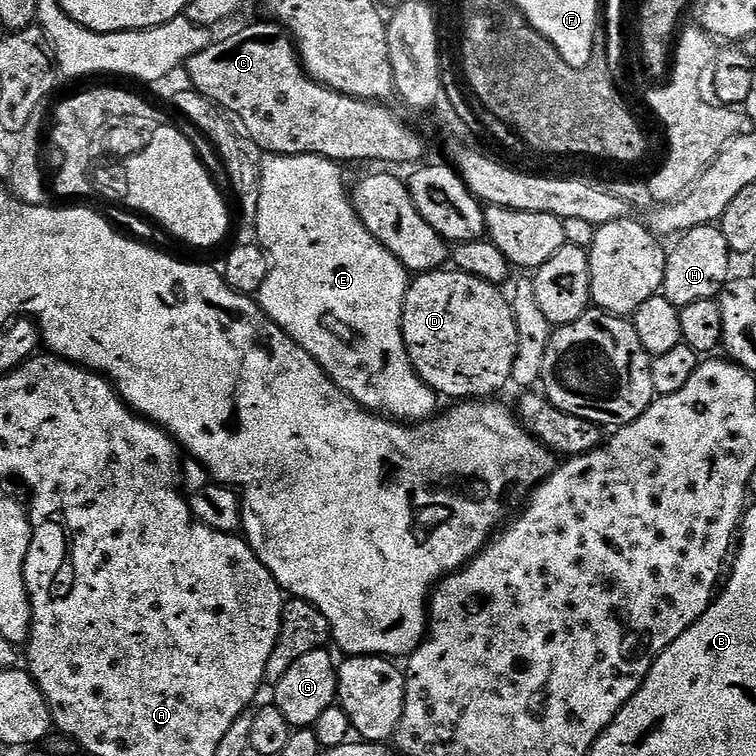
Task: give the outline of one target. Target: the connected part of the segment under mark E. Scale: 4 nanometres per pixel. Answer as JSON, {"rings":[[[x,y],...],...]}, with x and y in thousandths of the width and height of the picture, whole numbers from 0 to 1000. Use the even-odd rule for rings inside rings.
{"rings":[[[356,205],[344,218],[344,261],[341,262],[341,321],[354,335],[357,353],[352,373],[341,388],[344,407],[370,433],[377,442],[385,444],[392,454],[398,455],[417,474],[434,499],[451,513],[454,519],[468,525],[480,540],[530,558],[554,558],[565,556],[578,544],[578,520],[554,497],[540,472],[540,460],[534,455],[534,396],[540,388],[542,361],[511,332],[484,304],[476,292],[471,271],[463,263],[463,254],[455,250],[455,233],[450,229],[451,218],[434,212],[429,206],[366,206]]]}

